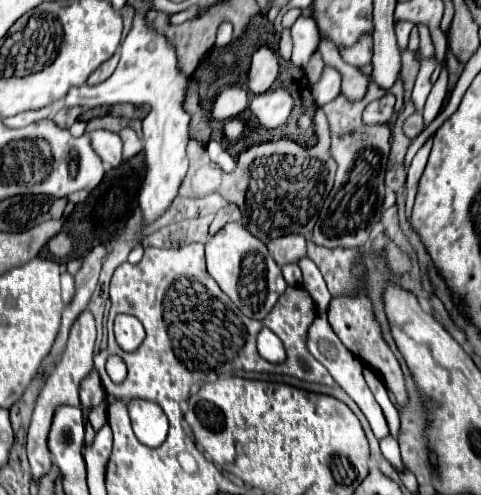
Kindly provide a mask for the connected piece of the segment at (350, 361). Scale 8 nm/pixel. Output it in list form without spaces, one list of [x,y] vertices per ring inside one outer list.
[[[316,310],[316,320],[312,322],[312,326],[308,328],[308,336],[306,336],[306,348],[308,348],[309,352],[312,356],[332,374],[332,378],[344,388],[344,392],[360,406],[360,410],[364,412],[364,416],[368,418],[368,422],[370,422],[370,428],[372,428],[372,432],[376,434],[376,438],[378,440],[383,439],[384,437],[389,435],[389,428],[386,426],[386,420],[384,420],[384,414],[382,414],[382,410],[380,410],[380,406],[376,404],[376,400],[374,400],[374,396],[372,396],[372,392],[370,392],[370,388],[368,388],[368,384],[366,384],[366,380],[364,380],[364,374],[362,374],[362,362],[358,362],[356,360],[356,356],[350,352],[350,350],[346,350],[344,346],[342,346],[342,342],[340,342],[340,338],[334,334],[334,330],[330,328],[330,324],[328,324],[328,318],[326,318],[326,312],[322,314],[322,312],[318,312]]]

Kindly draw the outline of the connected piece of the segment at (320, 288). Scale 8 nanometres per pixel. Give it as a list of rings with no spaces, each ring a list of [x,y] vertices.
[[[304,256],[302,262],[298,262],[298,266],[302,268],[302,274],[304,274],[304,284],[302,286],[310,292],[310,296],[314,298],[318,310],[326,310],[332,296],[330,296],[330,292],[326,288],[326,282],[324,282],[318,266],[306,256]]]

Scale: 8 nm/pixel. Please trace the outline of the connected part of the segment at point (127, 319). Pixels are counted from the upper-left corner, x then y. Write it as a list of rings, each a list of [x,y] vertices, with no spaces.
[[[122,314],[114,320],[114,335],[116,342],[122,350],[132,352],[142,343],[142,322],[136,316]]]

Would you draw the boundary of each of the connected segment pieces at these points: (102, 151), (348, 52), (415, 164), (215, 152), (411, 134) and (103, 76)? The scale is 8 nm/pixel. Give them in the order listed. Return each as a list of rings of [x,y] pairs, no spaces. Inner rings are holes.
[[[94,130],[88,134],[94,152],[106,164],[106,168],[116,168],[122,162],[122,140],[118,134],[108,130]]]
[[[366,34],[358,44],[352,44],[350,48],[340,48],[340,56],[350,66],[364,66],[372,58],[372,36]]]
[[[428,136],[428,140],[424,142],[424,146],[418,150],[418,154],[414,156],[412,160],[412,166],[408,170],[408,198],[406,198],[406,215],[407,219],[411,219],[412,207],[414,205],[414,194],[416,194],[416,184],[424,172],[424,166],[426,166],[426,160],[428,160],[428,154],[430,154],[430,148],[432,148],[432,138],[434,136]]]
[[[210,140],[206,150],[213,162],[225,168],[226,172],[232,172],[237,166],[231,154],[225,149],[221,142]]]
[[[414,112],[412,116],[408,116],[406,122],[404,122],[404,126],[402,126],[402,130],[404,130],[404,134],[408,138],[416,138],[422,132],[422,114]]]
[[[118,54],[116,56],[112,56],[110,60],[106,60],[90,78],[88,78],[88,82],[86,84],[90,84],[90,86],[94,86],[94,84],[100,84],[100,82],[104,82],[104,80],[108,80],[110,76],[112,76],[112,72],[114,72],[114,68],[118,66]]]

